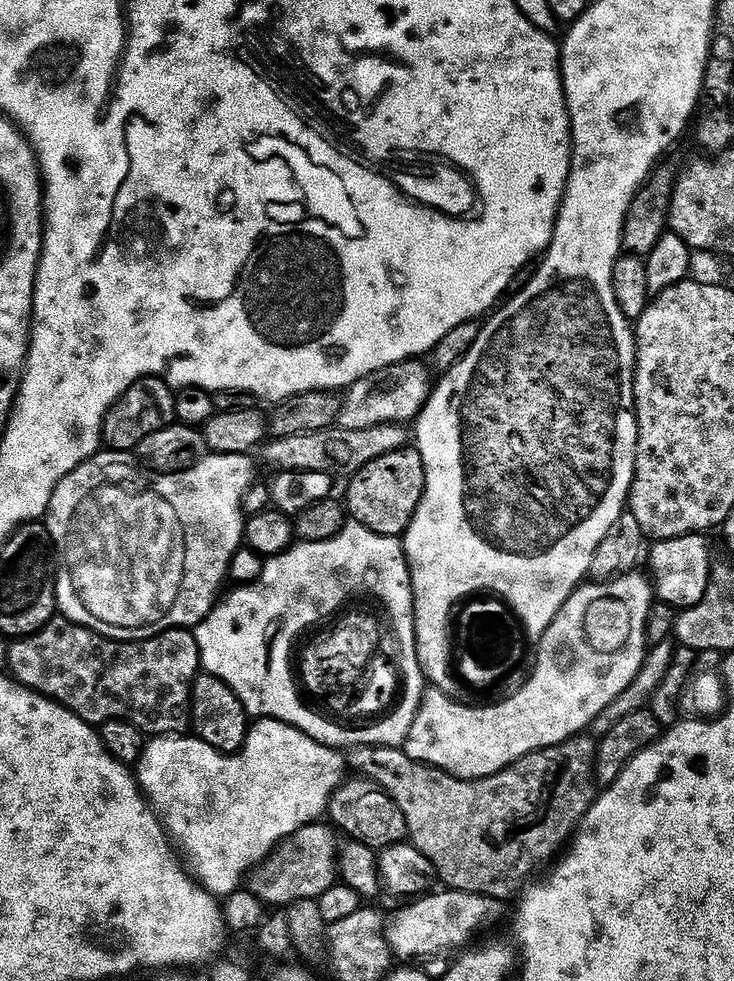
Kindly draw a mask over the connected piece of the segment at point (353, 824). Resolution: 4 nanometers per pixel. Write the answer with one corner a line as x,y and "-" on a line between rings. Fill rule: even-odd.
367,778
345,779
332,795
326,816
341,833
345,832
345,837
362,842
373,850
383,850
392,844
399,844
408,835
406,818
402,810
398,810
394,798
390,798
384,789

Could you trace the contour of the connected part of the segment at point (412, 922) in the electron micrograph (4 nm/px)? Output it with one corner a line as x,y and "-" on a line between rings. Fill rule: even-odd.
440,891
444,892
437,896
426,894
413,902
405,903
408,904
405,908
400,908
393,916
387,917
388,945
397,961
412,960
415,956
436,956
439,952
450,951
451,948
463,949
473,943
472,935
487,920
496,916
498,904
491,896
479,896
476,892

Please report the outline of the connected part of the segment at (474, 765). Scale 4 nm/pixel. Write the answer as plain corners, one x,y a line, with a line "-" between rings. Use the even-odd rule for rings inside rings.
629,574
617,576
607,582
585,582
573,592
562,610
550,622
546,634
536,650
534,667
527,680
509,700
501,704
469,706
451,700
441,688
429,687
424,692
421,708
408,731
406,751
410,758
440,768
460,780
481,780
493,776
518,762
523,756
564,744
572,737
591,729
592,723
600,717
602,710
610,706
638,678
644,665
644,657
650,651
646,638
646,622
652,613
654,589
647,575
-
538,698
544,698
544,706
534,706

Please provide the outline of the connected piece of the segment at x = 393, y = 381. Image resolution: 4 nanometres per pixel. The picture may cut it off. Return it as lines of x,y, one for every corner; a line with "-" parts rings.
414,359
405,360
402,364
395,364
392,368
377,372
373,380
359,380
343,393
339,427
346,430
366,430
379,424
407,425
415,421
432,394
434,376
432,380
431,375
433,376
433,373
427,363

